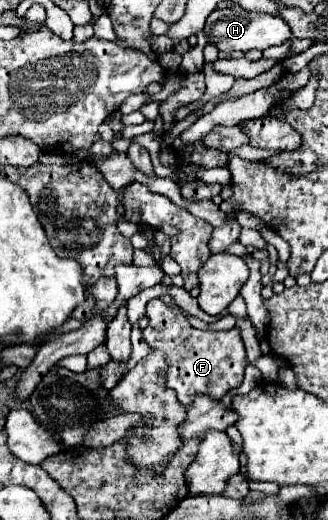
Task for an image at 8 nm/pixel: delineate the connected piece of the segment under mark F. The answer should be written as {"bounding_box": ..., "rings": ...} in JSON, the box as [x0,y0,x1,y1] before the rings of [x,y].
{"bounding_box":[142,298,248,406],"rings":[[[158,298],[148,302],[146,314],[150,318],[150,324],[142,332],[144,340],[148,346],[164,352],[168,364],[166,386],[178,394],[178,400],[184,406],[190,406],[196,394],[208,394],[214,400],[220,400],[228,390],[242,384],[248,360],[238,328],[232,328],[228,332],[196,330],[190,326],[182,310],[172,310]]]}

